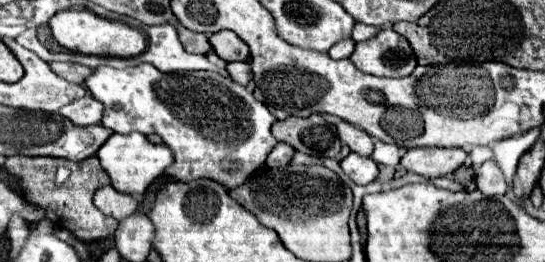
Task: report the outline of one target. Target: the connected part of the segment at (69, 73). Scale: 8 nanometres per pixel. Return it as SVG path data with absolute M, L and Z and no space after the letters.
M49 63L51 71L55 71L59 77L71 81L71 83L83 83L87 75L91 75L89 67L75 65L75 63Z

